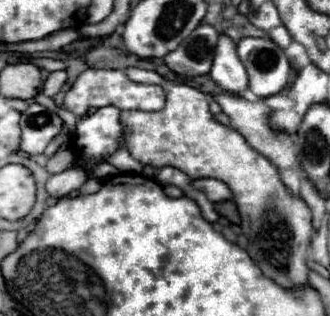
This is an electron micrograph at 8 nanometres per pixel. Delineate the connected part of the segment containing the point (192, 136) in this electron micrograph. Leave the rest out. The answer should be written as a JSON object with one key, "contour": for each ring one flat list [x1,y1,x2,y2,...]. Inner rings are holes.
{"contour":[[129,67,129,69,125,69,125,75,139,83,153,83,153,85,165,87,165,107,161,111,123,111,121,113,121,125,125,127,123,149,127,149,131,153,131,157,137,159,141,165,149,165,155,169,171,165,171,167,183,171,185,175,189,175,191,179,197,179,197,175,205,175,205,177,213,177,213,179,227,183,227,187,233,191,233,201,241,215,241,227,243,227,243,235,249,241,247,253,251,255,251,259,259,265,259,269,267,277,271,277,279,285,291,287,291,285,307,283,309,269,307,269,305,257,307,257,307,247,311,243,311,233,313,233,311,209,307,207,307,203,301,197,293,195,285,187,285,183,279,177,277,167,265,155,261,155,259,151,249,147,249,143,245,141,245,137,239,131,215,121,215,115,209,111,211,95,207,95,195,87,183,85,183,83,167,81,165,77,161,77,159,73,149,71,149,69]]}

